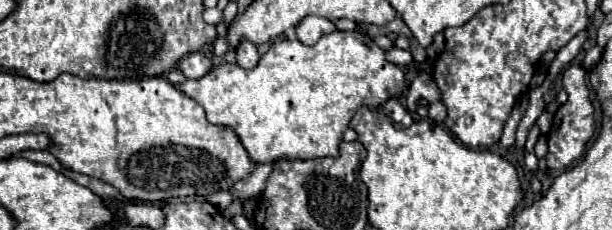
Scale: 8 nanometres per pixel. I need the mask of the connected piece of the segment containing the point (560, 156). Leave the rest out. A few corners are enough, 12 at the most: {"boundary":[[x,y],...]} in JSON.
{"boundary":[[585,68],[563,70],[569,100],[547,134],[547,166],[569,168],[595,132]]}

